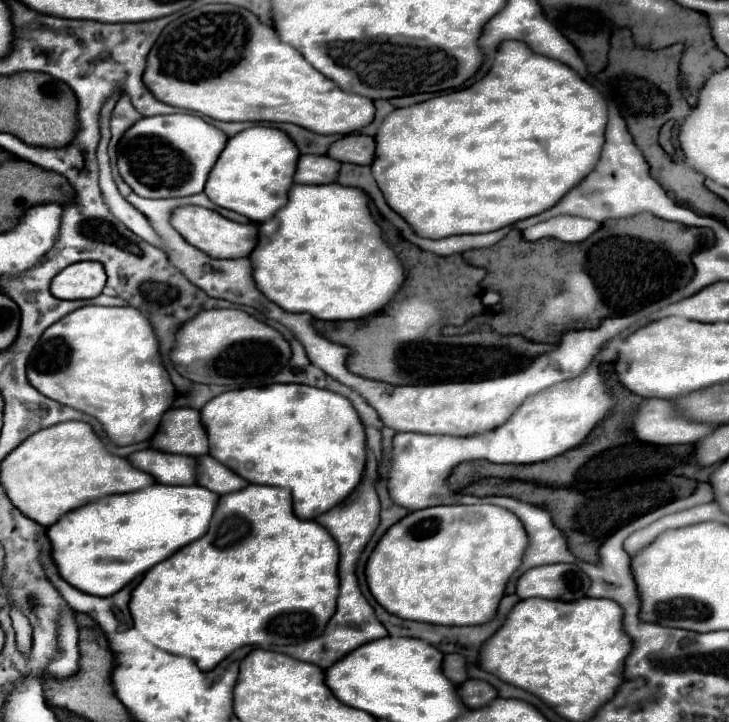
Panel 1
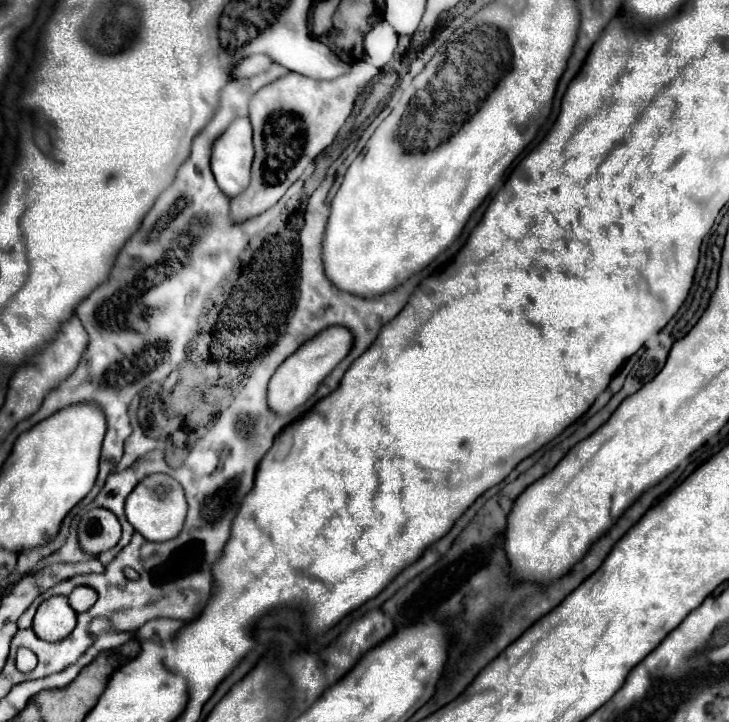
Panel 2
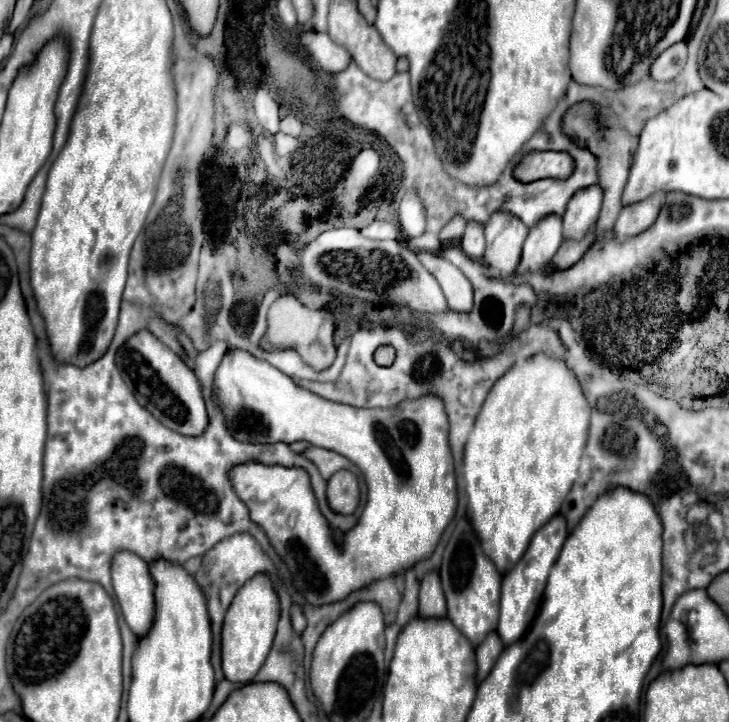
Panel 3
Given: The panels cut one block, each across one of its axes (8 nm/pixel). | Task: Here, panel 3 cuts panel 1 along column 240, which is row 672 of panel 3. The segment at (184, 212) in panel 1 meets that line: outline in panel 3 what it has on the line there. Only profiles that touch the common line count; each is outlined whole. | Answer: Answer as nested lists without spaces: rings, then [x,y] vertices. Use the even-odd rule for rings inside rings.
[[[266,574],[250,578],[234,596],[222,626],[222,670],[230,682],[250,682],[264,664],[280,620],[280,598]]]

